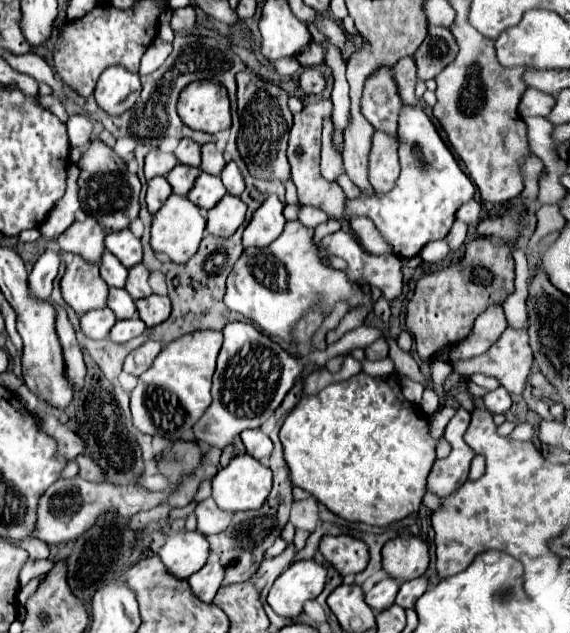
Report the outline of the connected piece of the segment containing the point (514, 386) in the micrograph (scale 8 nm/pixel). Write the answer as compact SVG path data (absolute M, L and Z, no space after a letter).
M506 328L504 334L490 346L490 350L478 358L472 358L472 360L460 360L460 362L452 362L452 368L454 372L462 374L462 376L472 376L476 372L482 372L482 374L488 374L488 376L494 376L498 378L498 382L510 392L510 394L518 394L522 396L524 394L524 388L526 388L526 376L532 368L532 362L534 362L534 356L532 356L532 350L528 346L528 334L526 330L522 332L516 332L512 328Z

